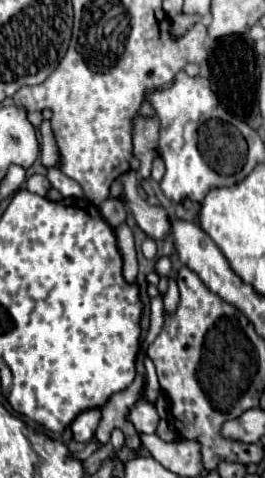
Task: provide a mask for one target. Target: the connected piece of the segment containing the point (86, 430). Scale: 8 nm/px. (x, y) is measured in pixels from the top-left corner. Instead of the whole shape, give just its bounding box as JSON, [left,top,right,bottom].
[71,408,101,442]

